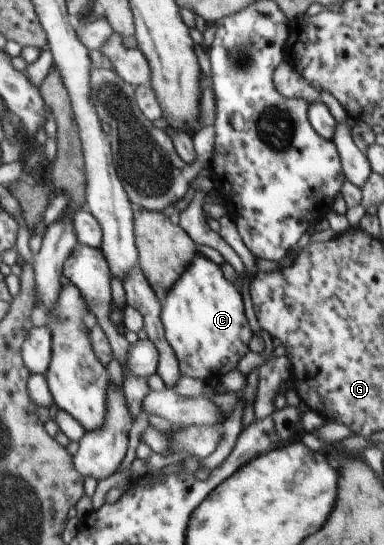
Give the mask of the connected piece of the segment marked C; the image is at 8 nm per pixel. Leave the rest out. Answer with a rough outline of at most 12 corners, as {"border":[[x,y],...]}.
{"border":[[195,252],[161,300],[181,375],[249,353],[243,298]]}

